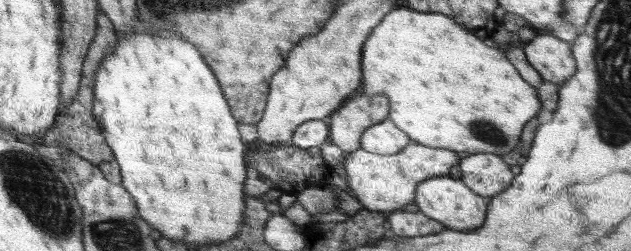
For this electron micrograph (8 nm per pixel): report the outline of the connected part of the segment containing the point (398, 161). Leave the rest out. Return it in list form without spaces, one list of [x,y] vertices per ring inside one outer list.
[[[410,141],[409,145],[395,155],[379,155],[357,150],[345,155],[345,180],[357,196],[357,200],[364,208],[393,212],[401,210],[407,204],[414,202],[417,186],[425,180],[437,176],[447,176],[453,166],[458,166],[460,158],[457,153],[441,148],[423,146],[418,142]]]

